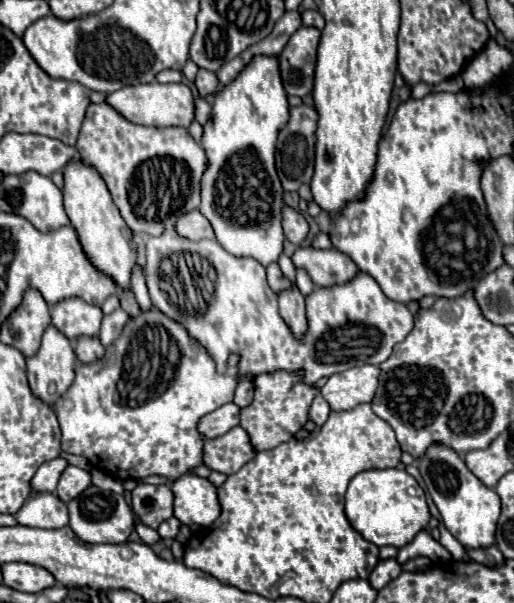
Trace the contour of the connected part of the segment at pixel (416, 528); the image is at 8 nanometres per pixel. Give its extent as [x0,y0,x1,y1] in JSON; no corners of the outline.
[344,468,430,548]

